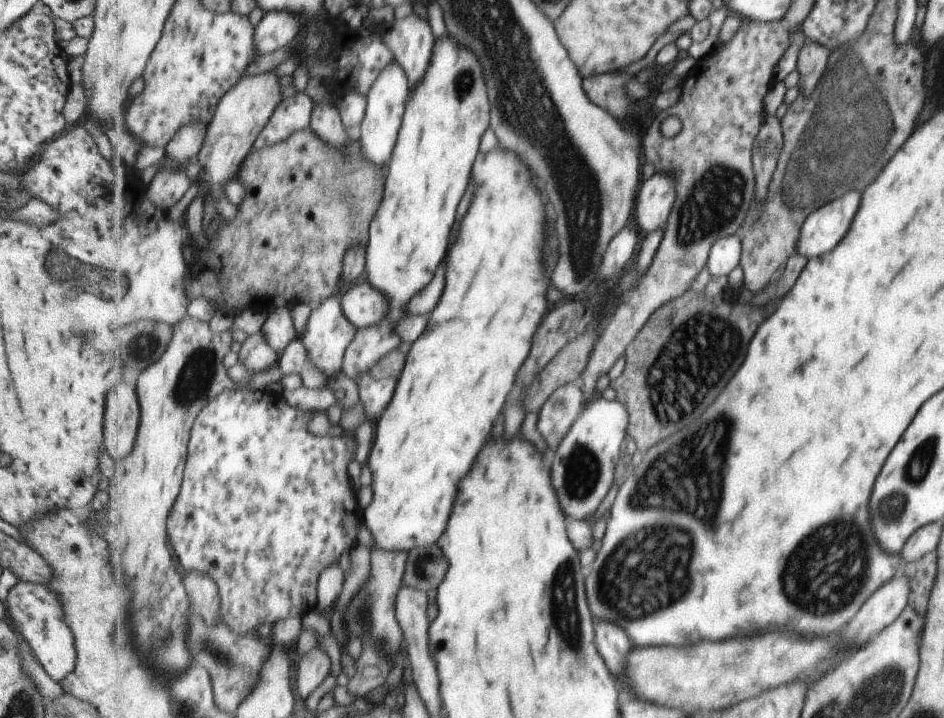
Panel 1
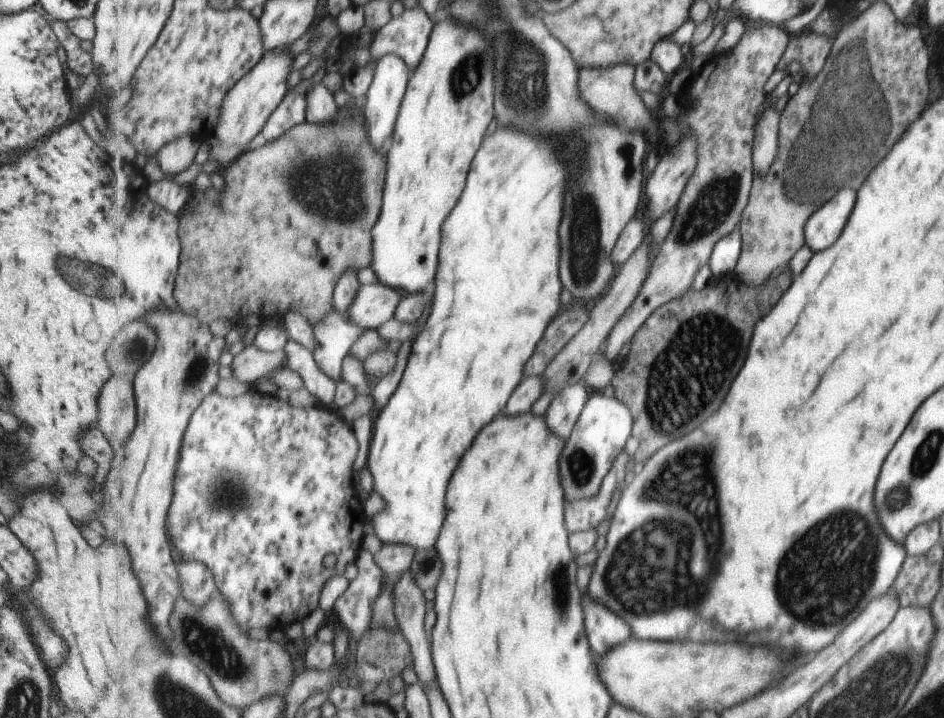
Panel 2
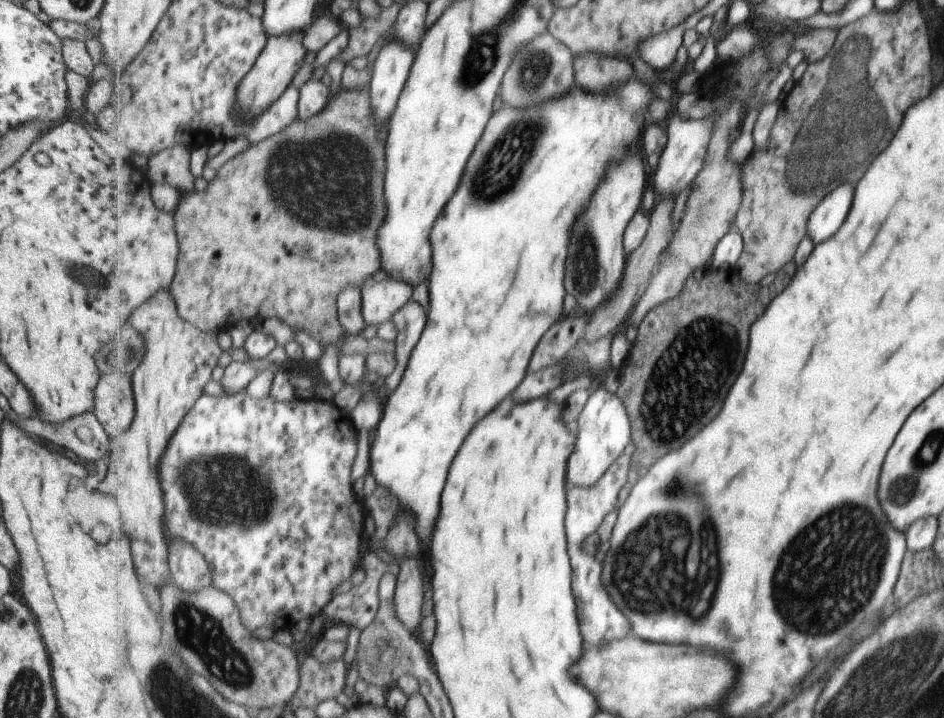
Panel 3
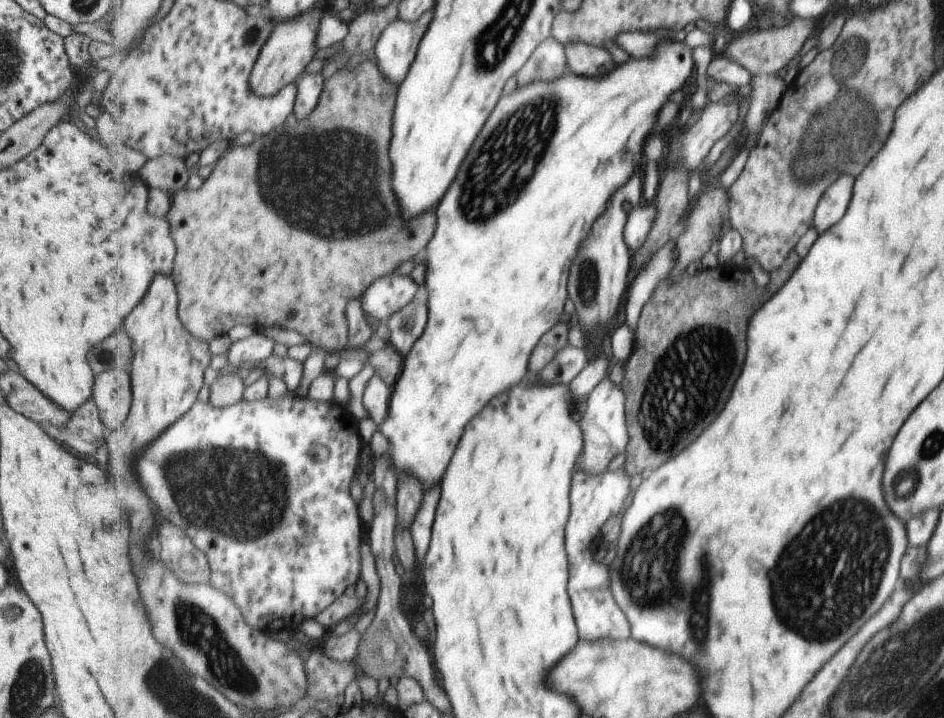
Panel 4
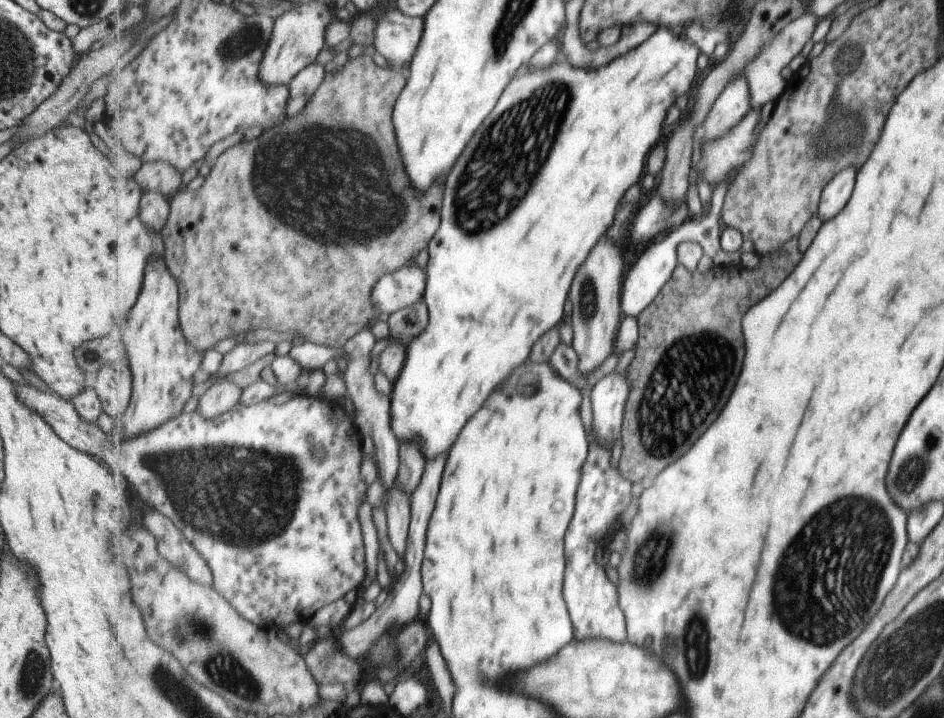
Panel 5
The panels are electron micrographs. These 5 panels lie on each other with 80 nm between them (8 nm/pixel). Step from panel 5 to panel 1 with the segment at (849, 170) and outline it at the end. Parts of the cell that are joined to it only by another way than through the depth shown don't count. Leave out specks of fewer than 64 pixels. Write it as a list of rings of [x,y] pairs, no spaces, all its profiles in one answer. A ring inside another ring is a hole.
[[[846,191],[841,198],[835,198],[829,205],[809,214],[801,235],[797,238],[796,253],[805,260],[817,258],[829,252],[845,234],[859,202],[859,191]]]

